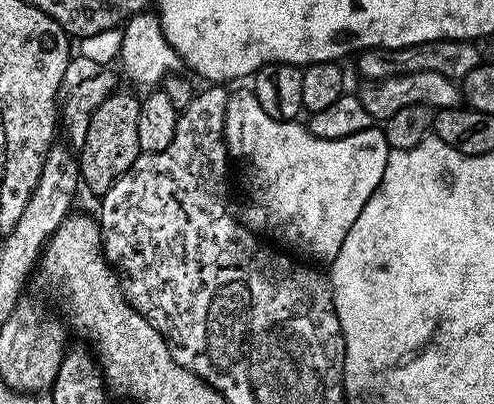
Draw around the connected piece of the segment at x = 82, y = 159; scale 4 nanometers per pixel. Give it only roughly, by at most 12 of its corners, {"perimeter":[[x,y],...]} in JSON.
{"perimeter":[[114,91],[89,119],[79,167],[103,194],[142,155],[141,100]]}

